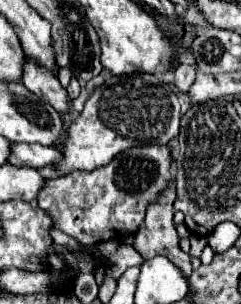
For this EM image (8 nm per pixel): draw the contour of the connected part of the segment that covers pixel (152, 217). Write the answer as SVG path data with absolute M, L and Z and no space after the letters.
M175 179L159 193L155 201L147 207L147 215L143 225L137 229L135 249L143 259L151 259L155 255L165 255L171 263L179 267L183 277L189 281L191 277L191 255L183 253L179 247L179 235L173 223L173 201L175 201Z

